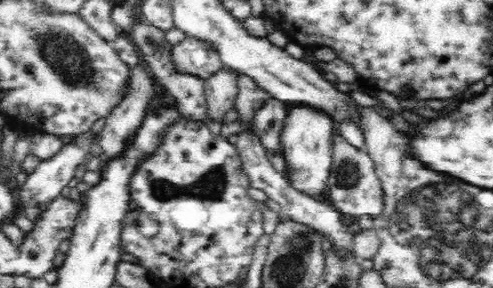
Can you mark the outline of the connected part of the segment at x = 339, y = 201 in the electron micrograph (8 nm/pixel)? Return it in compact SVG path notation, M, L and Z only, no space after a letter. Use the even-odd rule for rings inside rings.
M334 139L334 161L330 168L329 183L326 185L329 201L343 214L352 215L357 220L369 216L375 221L384 212L384 189L377 176L372 157L367 151L354 147L345 139Z

